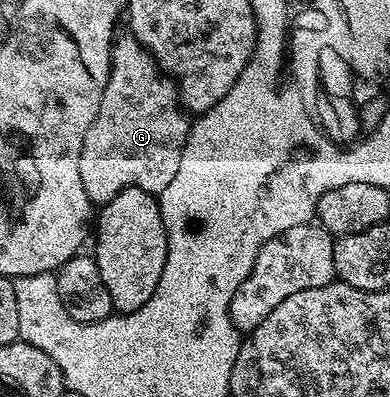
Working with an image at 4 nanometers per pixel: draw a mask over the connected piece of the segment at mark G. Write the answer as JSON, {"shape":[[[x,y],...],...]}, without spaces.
{"shape":[[[127,32],[121,34],[121,38],[119,35],[112,43],[112,67],[108,72],[108,83],[98,104],[98,116],[94,116],[94,124],[86,128],[78,160],[82,188],[93,204],[114,200],[118,192],[131,186],[159,196],[166,184],[170,184],[170,180],[174,180],[178,173],[178,160],[182,156],[182,148],[190,129],[190,118],[178,101],[175,82],[156,65],[152,55],[138,39]]]}

